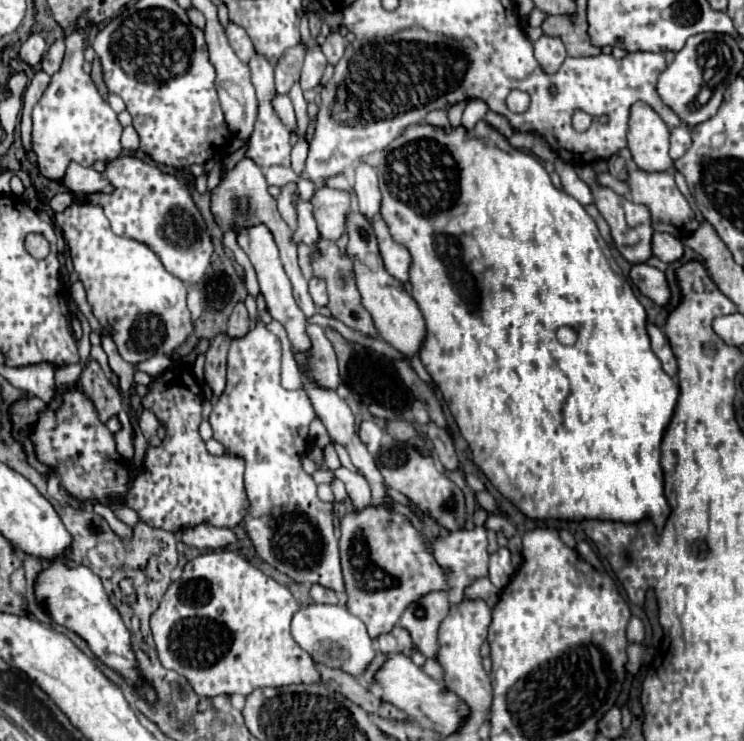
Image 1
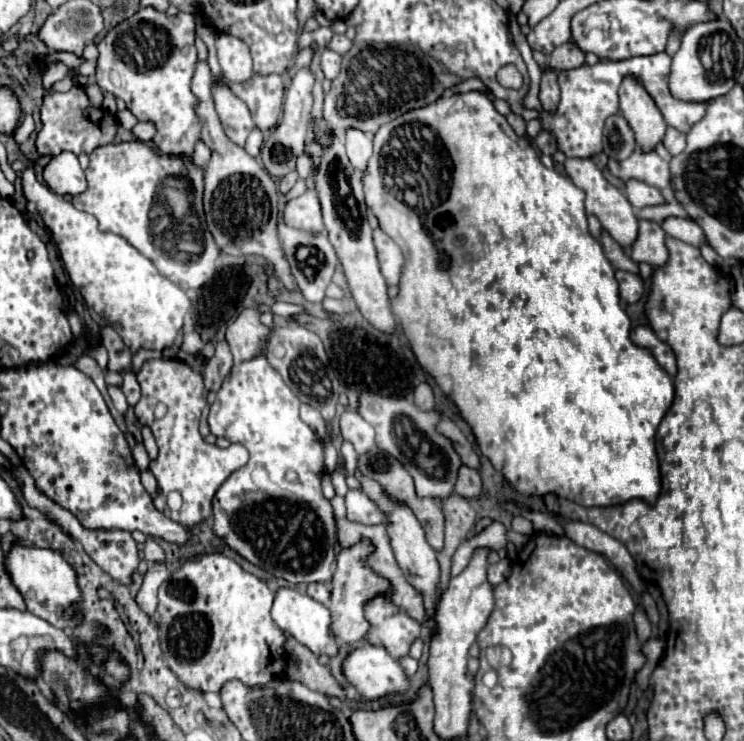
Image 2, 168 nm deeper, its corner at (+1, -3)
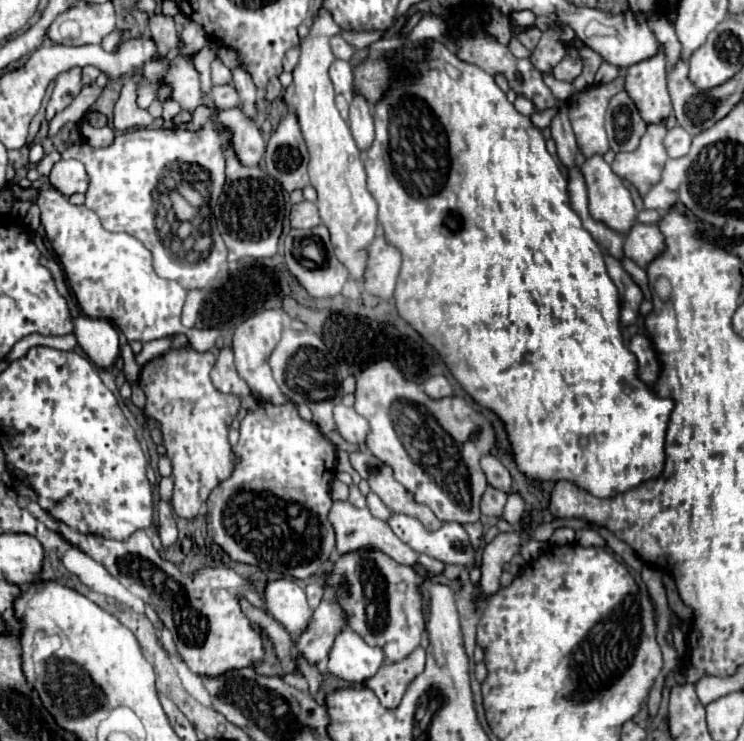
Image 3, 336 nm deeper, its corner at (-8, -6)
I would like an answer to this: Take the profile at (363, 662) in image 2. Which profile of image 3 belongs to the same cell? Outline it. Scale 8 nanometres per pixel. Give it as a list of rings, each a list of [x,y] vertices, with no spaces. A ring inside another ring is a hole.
[[[344,627],[330,649],[328,671],[338,679],[362,683],[380,669],[380,661],[384,661],[380,647],[366,645],[358,633]]]

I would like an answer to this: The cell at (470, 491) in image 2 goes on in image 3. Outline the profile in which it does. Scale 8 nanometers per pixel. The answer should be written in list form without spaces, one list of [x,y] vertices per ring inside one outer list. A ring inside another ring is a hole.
[[[488,487],[480,501],[482,515],[488,515],[488,517],[502,517],[504,505],[506,505],[506,493],[498,491],[494,487]]]

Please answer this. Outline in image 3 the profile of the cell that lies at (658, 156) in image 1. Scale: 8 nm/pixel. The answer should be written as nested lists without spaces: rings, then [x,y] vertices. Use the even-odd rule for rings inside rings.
[[[658,45],[658,55],[644,59],[642,63],[634,63],[626,69],[626,91],[634,99],[646,123],[658,123],[672,111],[666,89],[666,75],[668,65],[662,45]]]

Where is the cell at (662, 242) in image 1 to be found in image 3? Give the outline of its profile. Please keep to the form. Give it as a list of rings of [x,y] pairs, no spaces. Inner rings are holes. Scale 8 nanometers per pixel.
[[[634,223],[630,231],[626,233],[626,243],[624,243],[624,255],[632,261],[646,269],[646,265],[654,259],[654,255],[664,247],[662,233],[658,225],[644,225],[644,223]]]

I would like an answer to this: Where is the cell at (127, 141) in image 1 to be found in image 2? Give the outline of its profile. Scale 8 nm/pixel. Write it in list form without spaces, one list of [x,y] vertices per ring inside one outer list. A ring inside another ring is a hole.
[[[138,122],[136,126],[132,129],[135,138],[141,141],[150,141],[156,134],[156,128],[151,122]]]

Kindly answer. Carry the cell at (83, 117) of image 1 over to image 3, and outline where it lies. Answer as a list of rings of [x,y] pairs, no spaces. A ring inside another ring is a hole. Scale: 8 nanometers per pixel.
[[[80,3],[54,19],[48,29],[48,41],[62,45],[100,45],[104,35],[116,27],[114,5]]]

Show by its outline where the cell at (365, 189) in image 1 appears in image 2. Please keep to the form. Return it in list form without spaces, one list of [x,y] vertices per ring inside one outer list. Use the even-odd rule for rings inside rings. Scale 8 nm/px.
[[[351,128],[351,130],[347,130],[345,140],[347,140],[349,162],[353,164],[353,168],[357,168],[359,174],[365,174],[369,156],[373,154],[373,140],[371,140],[371,136],[363,134],[363,132],[355,130],[355,128]]]

